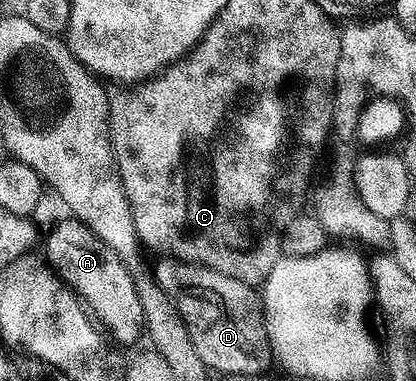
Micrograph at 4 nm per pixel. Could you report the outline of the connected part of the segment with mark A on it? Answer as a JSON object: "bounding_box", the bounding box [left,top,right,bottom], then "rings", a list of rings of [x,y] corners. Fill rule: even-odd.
{"bounding_box":[43,218,144,344],"rings":[[[75,218],[60,220],[52,228],[44,244],[43,255],[53,272],[79,297],[91,319],[120,344],[132,344],[144,332],[142,306],[134,291],[134,282],[122,266],[118,254],[102,242],[84,223]]]}

